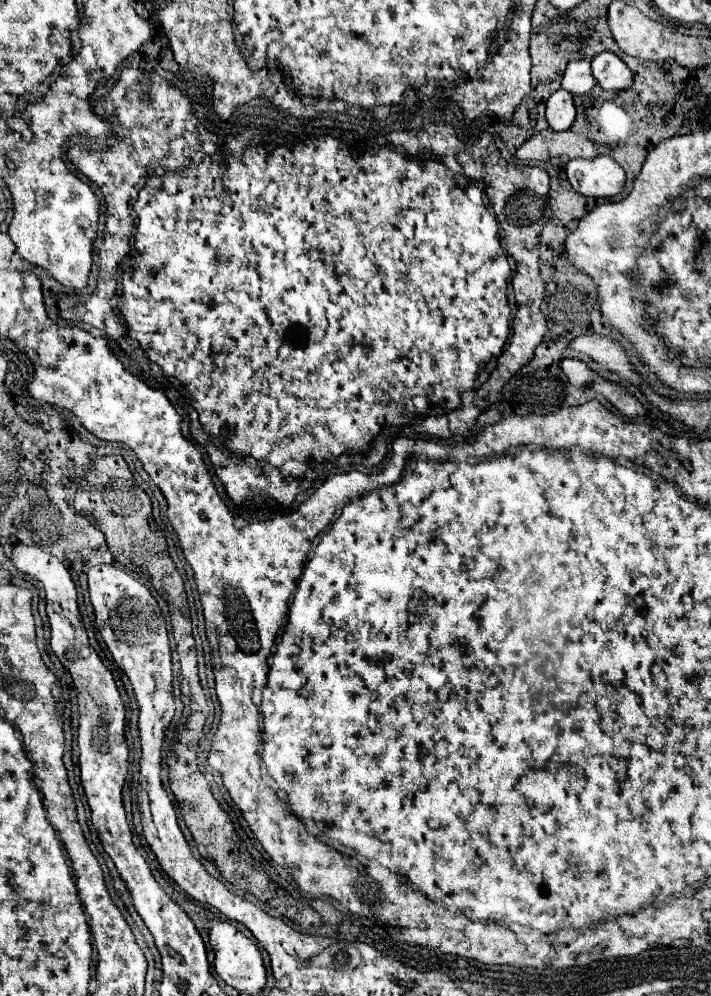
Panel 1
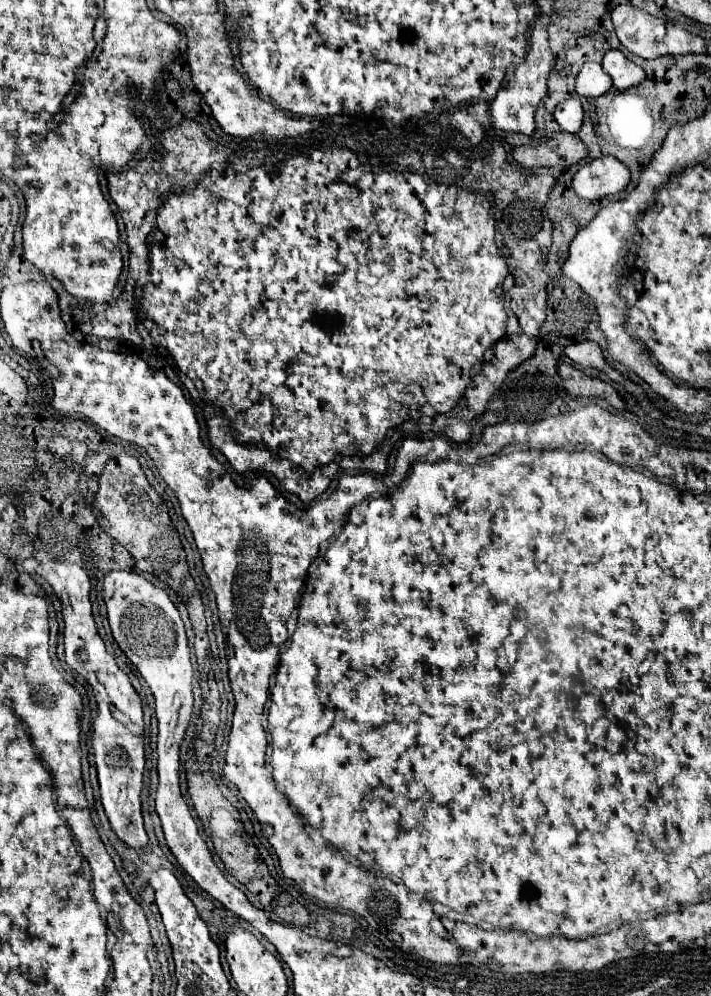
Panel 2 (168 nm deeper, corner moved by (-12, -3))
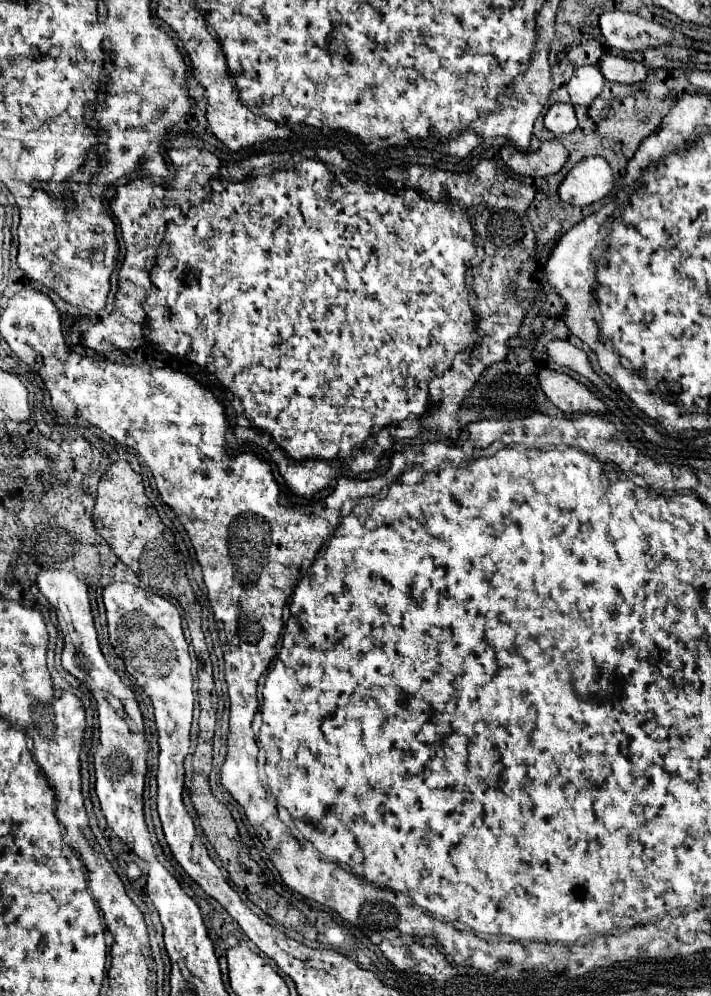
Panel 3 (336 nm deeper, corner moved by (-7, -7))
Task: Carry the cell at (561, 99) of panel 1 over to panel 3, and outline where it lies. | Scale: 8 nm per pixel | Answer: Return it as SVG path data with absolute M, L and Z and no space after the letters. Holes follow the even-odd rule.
M554 103L544 117L544 125L548 131L552 131L556 135L572 133L578 125L576 115L574 115L574 107L570 103Z

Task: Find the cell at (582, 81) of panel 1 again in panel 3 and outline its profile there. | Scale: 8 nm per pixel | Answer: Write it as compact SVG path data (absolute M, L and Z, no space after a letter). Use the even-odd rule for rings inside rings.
M586 65L586 67L576 67L574 75L568 83L568 93L572 97L572 103L578 105L590 105L602 91L604 87L604 75L600 73L598 67Z

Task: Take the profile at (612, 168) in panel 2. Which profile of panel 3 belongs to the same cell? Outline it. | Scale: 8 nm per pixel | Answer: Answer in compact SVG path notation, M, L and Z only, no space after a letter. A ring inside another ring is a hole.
M604 157L582 159L560 183L558 195L562 201L584 207L604 199L614 189L614 173Z

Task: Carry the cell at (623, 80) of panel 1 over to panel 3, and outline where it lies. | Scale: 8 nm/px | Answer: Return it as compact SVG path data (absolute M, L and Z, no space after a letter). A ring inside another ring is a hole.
M608 53L602 55L600 71L610 83L620 83L620 85L632 85L646 79L646 67L642 63L628 61L624 57L608 55Z

